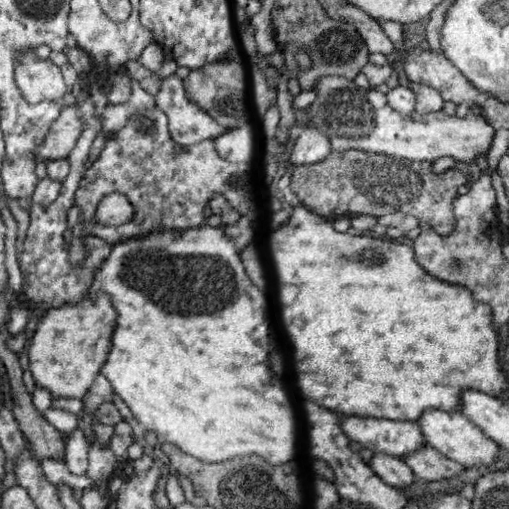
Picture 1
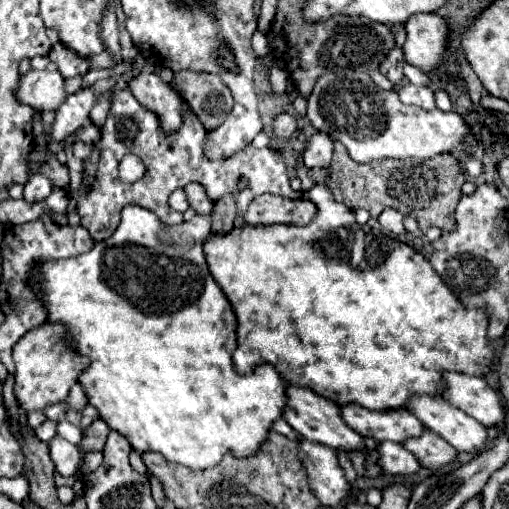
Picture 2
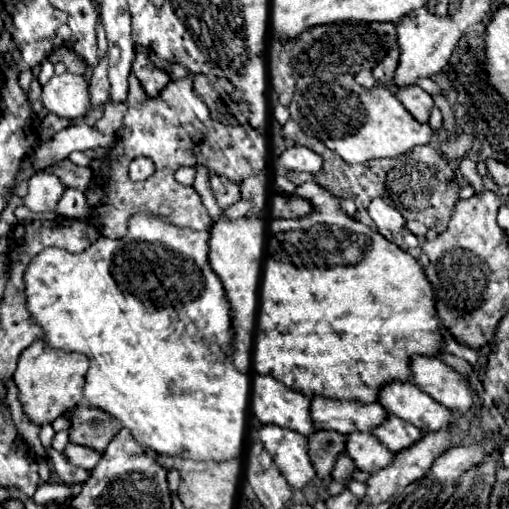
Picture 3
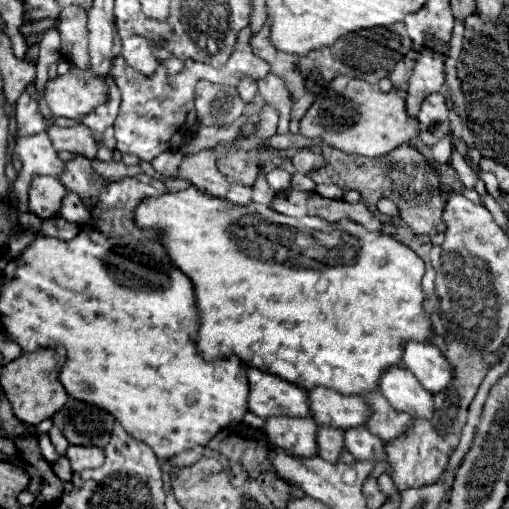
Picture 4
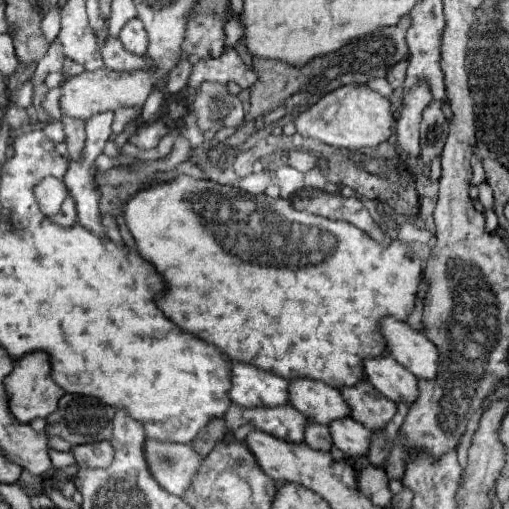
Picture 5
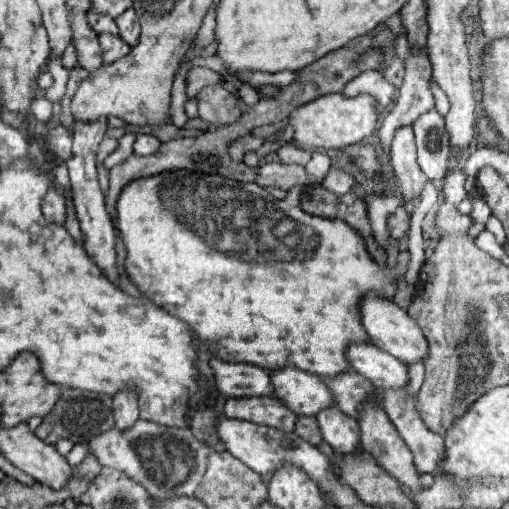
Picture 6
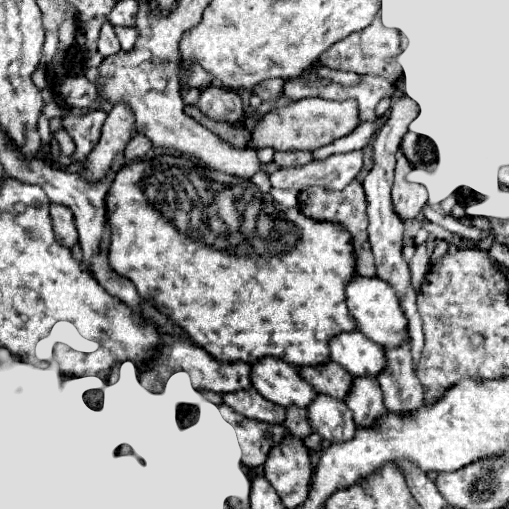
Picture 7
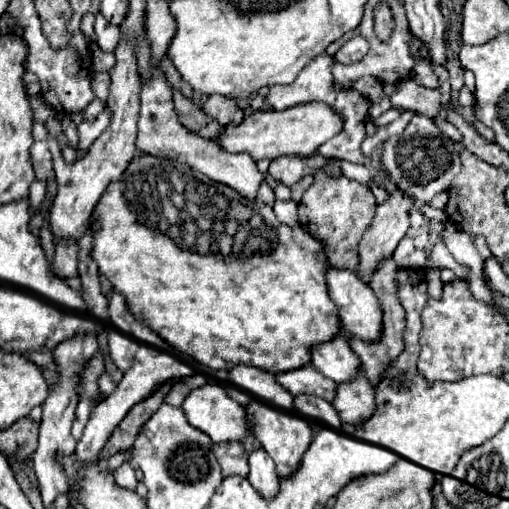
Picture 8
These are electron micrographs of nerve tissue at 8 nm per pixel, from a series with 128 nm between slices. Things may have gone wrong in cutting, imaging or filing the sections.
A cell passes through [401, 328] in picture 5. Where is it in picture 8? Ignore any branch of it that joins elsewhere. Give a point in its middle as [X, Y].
[360, 314]

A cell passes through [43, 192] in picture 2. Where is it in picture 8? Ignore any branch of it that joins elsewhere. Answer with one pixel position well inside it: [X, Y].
[66, 255]

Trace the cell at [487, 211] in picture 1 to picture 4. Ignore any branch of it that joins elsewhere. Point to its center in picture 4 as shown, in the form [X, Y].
[477, 267]

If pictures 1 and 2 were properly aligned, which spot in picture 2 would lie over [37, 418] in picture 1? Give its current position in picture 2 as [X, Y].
[24, 420]

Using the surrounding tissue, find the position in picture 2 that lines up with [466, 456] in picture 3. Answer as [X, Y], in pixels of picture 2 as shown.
[472, 457]

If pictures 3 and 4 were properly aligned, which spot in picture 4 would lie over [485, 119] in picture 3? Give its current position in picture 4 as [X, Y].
[491, 120]

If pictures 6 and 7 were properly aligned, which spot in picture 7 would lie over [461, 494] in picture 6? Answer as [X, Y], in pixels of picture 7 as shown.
[461, 494]

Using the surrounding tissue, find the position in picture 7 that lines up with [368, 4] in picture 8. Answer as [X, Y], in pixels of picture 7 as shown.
[369, 1]

